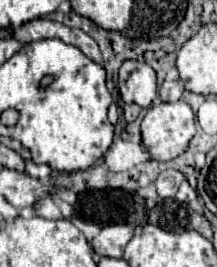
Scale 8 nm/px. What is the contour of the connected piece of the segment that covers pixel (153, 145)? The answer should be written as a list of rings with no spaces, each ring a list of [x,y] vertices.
[[[184,100],[174,104],[160,102],[152,106],[142,120],[142,144],[150,158],[158,162],[168,162],[184,154],[194,134],[194,112]]]

